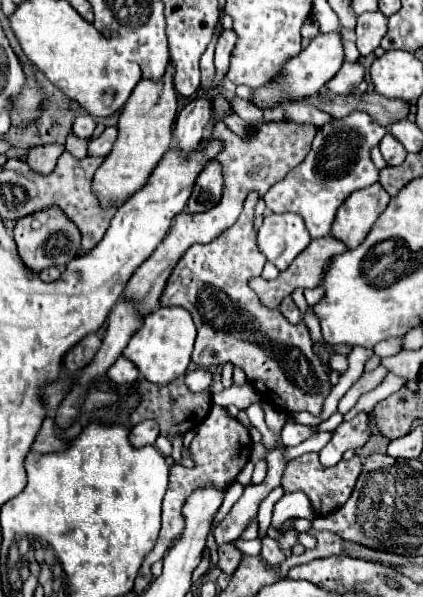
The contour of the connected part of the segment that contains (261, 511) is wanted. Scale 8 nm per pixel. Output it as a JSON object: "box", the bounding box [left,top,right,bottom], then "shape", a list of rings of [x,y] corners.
{"box":[258,486,285,537],"shape":[[[282,486],[272,490],[270,494],[261,502],[258,509],[258,529],[262,537],[266,536],[266,531],[271,524],[274,505],[285,494]]]}

